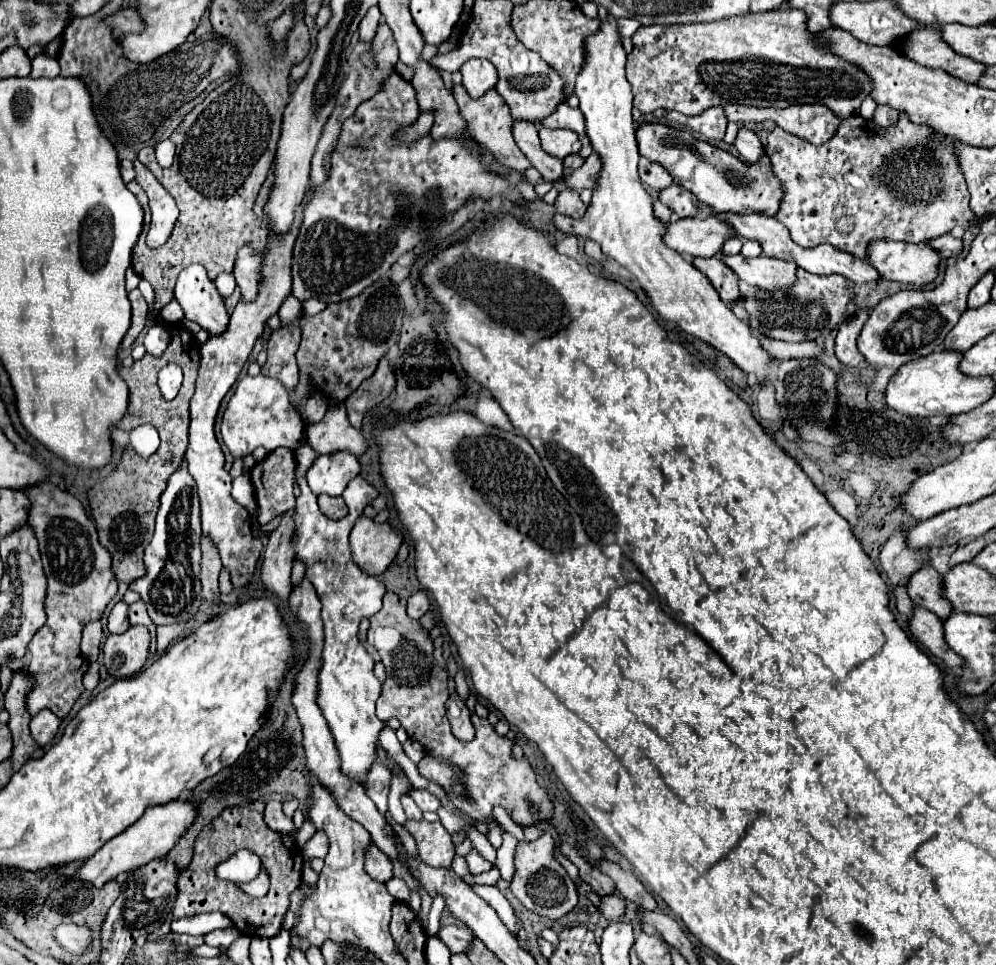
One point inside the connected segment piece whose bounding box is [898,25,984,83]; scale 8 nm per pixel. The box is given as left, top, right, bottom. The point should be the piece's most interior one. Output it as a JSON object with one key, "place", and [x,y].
{"place":[925,45]}

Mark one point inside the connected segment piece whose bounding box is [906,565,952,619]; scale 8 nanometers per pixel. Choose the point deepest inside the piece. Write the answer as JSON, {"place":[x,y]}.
{"place":[924,586]}

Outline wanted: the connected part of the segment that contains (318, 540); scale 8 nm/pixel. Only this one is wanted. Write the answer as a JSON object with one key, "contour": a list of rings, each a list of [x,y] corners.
{"contour":[[[304,477],[300,479],[300,491],[302,493],[294,509],[296,527],[292,547],[296,559],[300,559],[306,567],[306,579],[314,585],[318,593],[324,621],[324,649],[322,667],[318,673],[316,703],[334,735],[336,747],[342,757],[342,771],[350,779],[364,783],[370,765],[376,761],[378,733],[384,723],[374,713],[382,683],[374,677],[372,657],[358,641],[358,625],[364,617],[370,617],[380,611],[386,587],[376,577],[364,575],[352,561],[348,549],[348,535],[354,527],[354,521],[362,515],[362,509],[378,497],[378,491],[362,477],[352,479],[342,493],[342,498],[348,506],[348,514],[340,521],[332,521],[320,513],[316,495],[308,489]]]}

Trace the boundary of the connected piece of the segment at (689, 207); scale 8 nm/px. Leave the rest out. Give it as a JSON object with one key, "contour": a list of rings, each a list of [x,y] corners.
{"contour":[[[672,183],[668,189],[660,191],[660,201],[666,203],[678,217],[696,217],[696,213],[698,213],[694,195],[676,183]]]}

